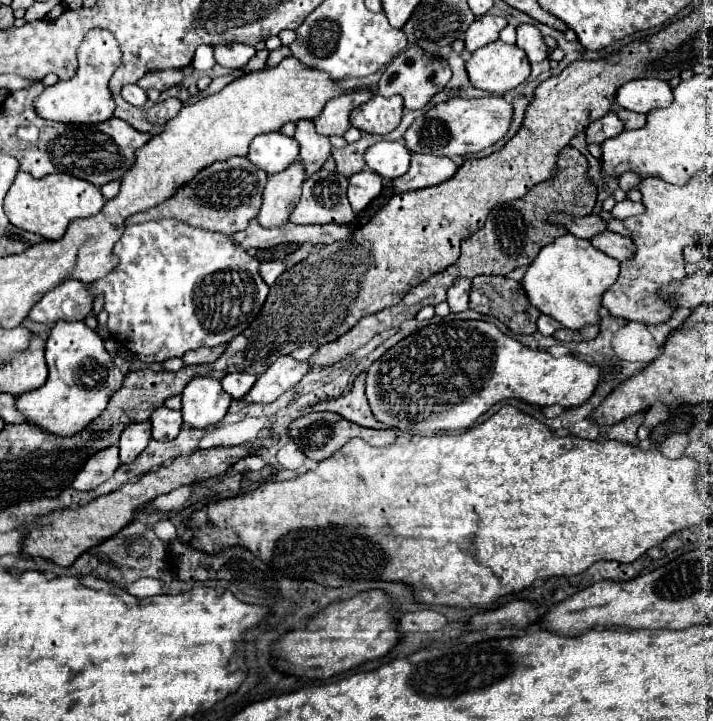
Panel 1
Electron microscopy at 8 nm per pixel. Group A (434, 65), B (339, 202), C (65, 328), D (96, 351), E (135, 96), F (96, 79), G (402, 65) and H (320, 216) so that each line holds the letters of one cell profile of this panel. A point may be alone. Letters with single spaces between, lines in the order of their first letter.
A G
B H
C D
E
F

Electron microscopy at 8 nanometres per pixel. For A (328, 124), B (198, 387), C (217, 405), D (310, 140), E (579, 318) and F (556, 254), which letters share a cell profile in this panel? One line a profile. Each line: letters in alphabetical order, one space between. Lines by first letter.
A
B C
D
E F

